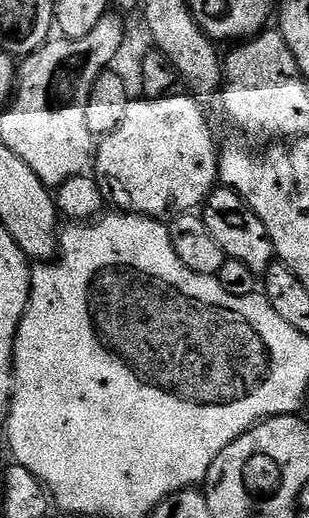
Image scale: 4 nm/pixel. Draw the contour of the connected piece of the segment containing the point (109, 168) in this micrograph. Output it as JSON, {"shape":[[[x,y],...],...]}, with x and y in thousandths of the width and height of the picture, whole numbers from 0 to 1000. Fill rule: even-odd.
{"shape":[[[560,176],[528,189],[476,189],[456,183],[424,191],[385,245],[372,245],[372,253],[311,274],[307,340],[327,375],[369,405],[440,411],[450,419],[547,423],[579,411],[647,405],[680,373],[706,363],[709,278],[689,266],[689,249],[638,197],[647,193],[608,178],[579,178]]]}

